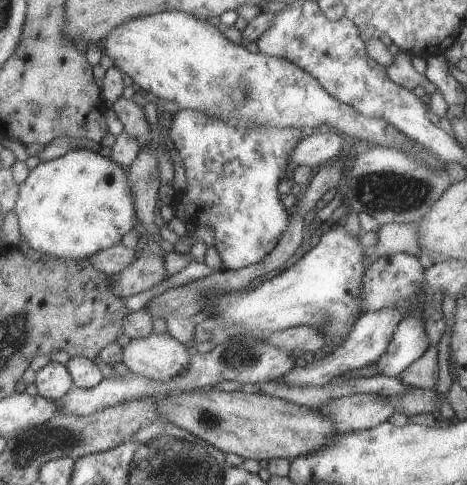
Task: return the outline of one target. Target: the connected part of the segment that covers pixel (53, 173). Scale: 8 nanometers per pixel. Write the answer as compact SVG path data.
M83 146L70 150L58 159L39 164L22 185L16 210L23 234L31 246L41 251L45 258L57 256L63 260L82 261L93 253L119 245L125 234L135 229L138 223L128 168Z

